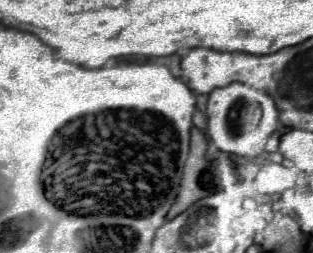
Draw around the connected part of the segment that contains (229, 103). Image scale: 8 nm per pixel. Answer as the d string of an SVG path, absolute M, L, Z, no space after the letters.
M233 82L223 88L215 88L209 94L207 102L207 136L213 144L229 154L255 158L265 150L269 136L279 126L279 108L273 98L257 88L251 88L243 82Z

